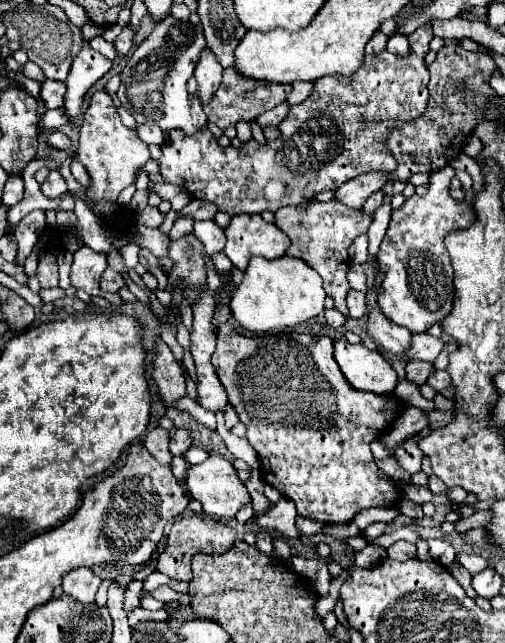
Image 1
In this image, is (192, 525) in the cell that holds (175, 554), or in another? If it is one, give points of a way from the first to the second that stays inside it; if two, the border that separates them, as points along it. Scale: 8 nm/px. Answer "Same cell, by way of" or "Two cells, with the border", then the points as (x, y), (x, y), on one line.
Same cell, by way of (179, 540)

